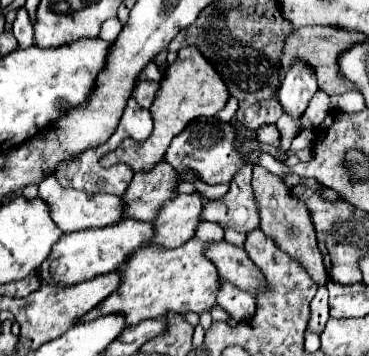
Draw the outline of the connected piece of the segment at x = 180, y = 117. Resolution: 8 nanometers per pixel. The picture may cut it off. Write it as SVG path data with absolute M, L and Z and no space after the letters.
M184 47L178 51L178 57L172 67L168 67L160 91L156 95L156 101L152 105L152 119L154 119L154 131L144 142L136 142L126 138L116 149L106 153L100 163L104 167L112 167L120 161L132 165L134 171L148 171L148 167L154 167L166 153L172 135L178 135L192 119L198 117L214 117L220 109L224 109L230 93L224 85L220 73L214 69L214 65L198 51L198 47Z

